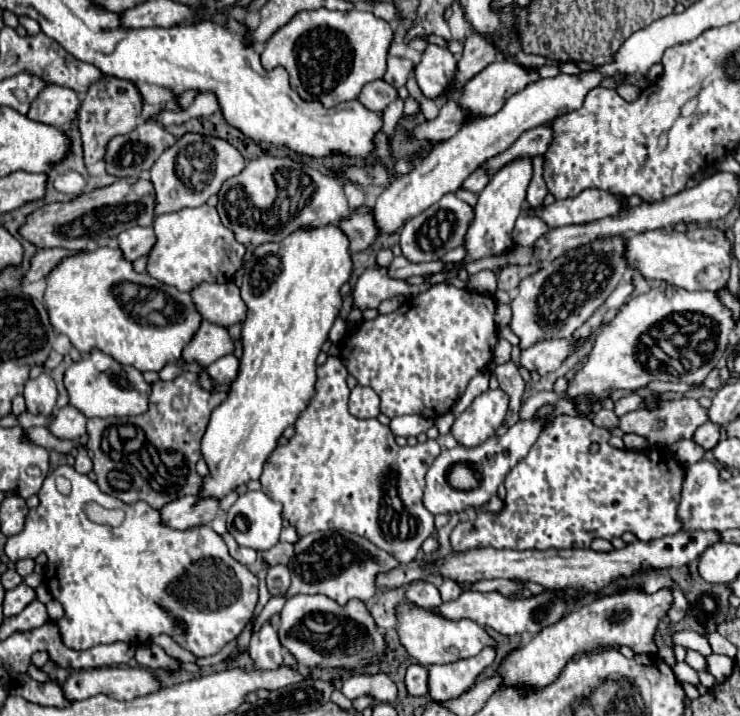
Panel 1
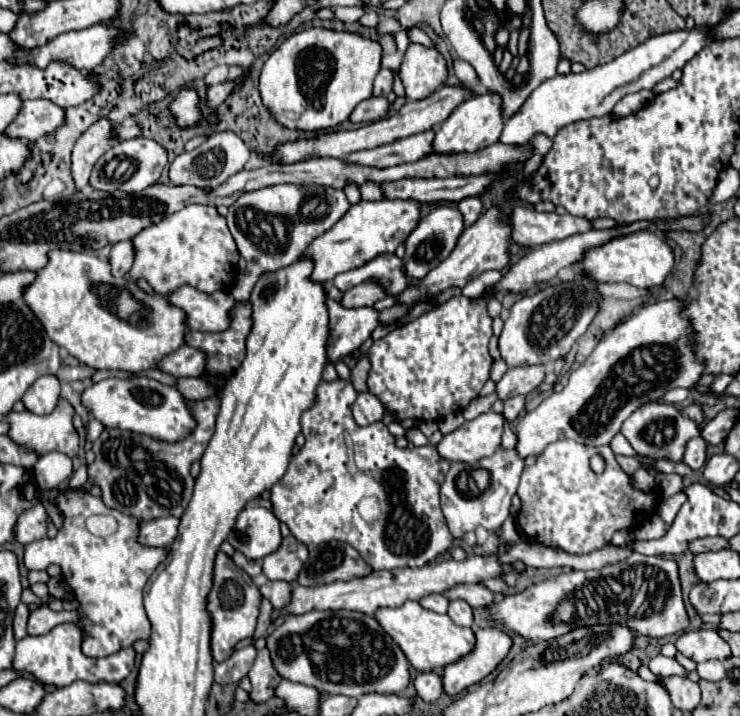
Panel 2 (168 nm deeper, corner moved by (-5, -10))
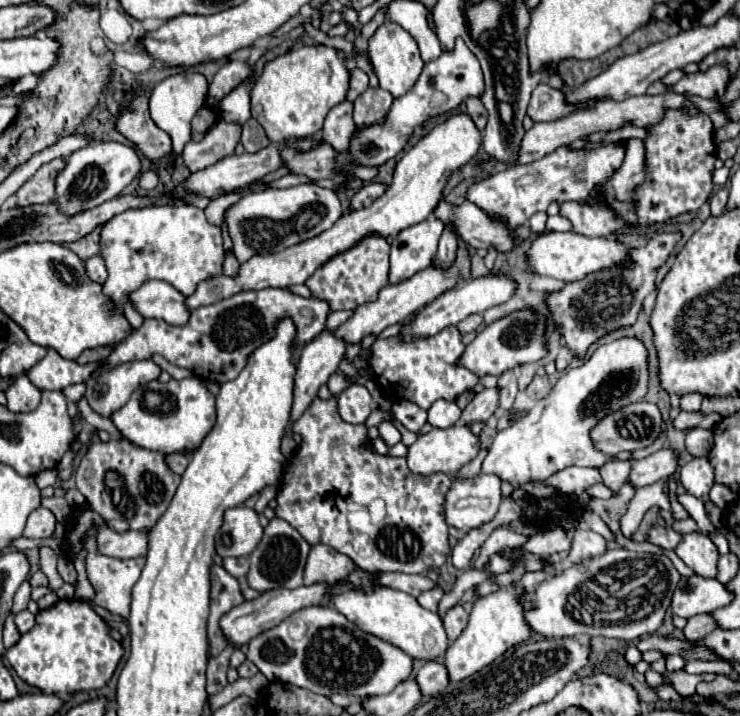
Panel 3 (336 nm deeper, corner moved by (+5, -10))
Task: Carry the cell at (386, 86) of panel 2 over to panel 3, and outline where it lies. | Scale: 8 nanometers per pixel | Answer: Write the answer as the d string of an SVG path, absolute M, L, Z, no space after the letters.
M352 68L350 70L350 88L348 88L346 98L350 102L354 102L366 88L368 88L368 76L360 68Z

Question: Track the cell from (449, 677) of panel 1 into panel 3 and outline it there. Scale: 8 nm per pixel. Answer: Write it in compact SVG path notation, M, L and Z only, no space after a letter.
M502 548L500 550L502 556L506 558L514 558L514 566L502 574L492 574L490 580L494 580L500 588L488 596L478 598L472 604L470 610L470 618L468 618L468 626L464 628L464 632L460 634L460 638L456 642L452 642L446 650L446 668L450 672L450 680L464 680L468 676L472 676L474 672L482 670L484 666L488 666L490 662L494 662L498 656L502 656L508 648L526 642L532 636L532 630L524 618L524 606L522 606L522 596L526 594L524 588L514 586L516 582L520 582L520 578L526 572L538 572L544 570L548 566L548 560L544 560L538 554L530 554L530 552L522 552L518 556L518 548Z

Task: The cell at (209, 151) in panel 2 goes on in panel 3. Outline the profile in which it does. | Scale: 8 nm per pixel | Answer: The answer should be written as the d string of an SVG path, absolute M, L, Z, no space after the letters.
M220 120L202 142L188 142L182 154L188 170L190 172L204 170L210 164L216 164L218 160L232 156L240 140L240 130L242 130L240 124Z

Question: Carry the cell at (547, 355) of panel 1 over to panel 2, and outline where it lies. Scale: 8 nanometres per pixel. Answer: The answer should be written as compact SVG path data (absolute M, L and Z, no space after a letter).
M532 364L532 366L516 366L508 368L504 378L496 384L498 398L506 400L516 394L530 394L536 390L546 376L546 366L544 364Z

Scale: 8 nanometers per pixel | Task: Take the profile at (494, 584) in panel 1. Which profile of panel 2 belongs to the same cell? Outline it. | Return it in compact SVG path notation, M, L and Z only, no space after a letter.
M460 584L458 588L452 588L448 592L448 600L456 600L456 598L466 600L472 608L478 608L494 602L494 592L480 584Z

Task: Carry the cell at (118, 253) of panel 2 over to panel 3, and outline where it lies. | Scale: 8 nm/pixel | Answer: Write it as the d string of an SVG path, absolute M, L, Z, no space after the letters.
M100 256L88 258L88 260L84 262L84 268L86 268L86 274L88 274L88 278L90 278L92 282L102 284L102 282L106 280L106 276L108 276L108 272L106 272L106 268L104 268L104 260L100 260Z

